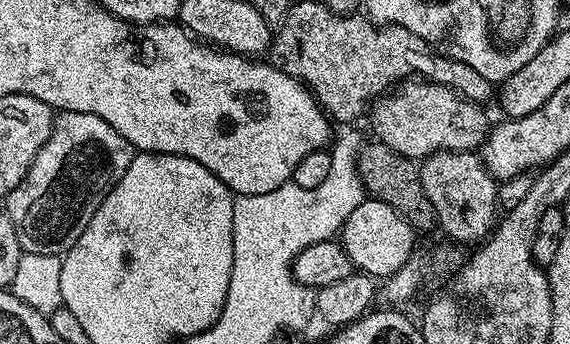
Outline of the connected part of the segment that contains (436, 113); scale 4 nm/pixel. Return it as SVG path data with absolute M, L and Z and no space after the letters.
M407 80L394 87L381 98L376 98L369 107L371 130L374 141L385 144L393 152L412 160L422 160L438 150L465 150L475 152L482 147L487 139L489 121L483 115L484 107L474 102L466 101L461 94L455 93L449 86L426 80Z

